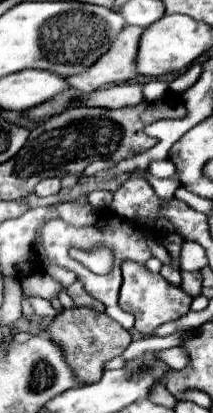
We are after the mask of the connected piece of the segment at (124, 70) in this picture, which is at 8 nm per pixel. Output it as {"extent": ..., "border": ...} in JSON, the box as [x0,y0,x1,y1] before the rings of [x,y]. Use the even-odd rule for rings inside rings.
{"extent":[67,26,143,92],"border":[[[125,26],[119,38],[113,42],[111,50],[103,54],[89,70],[67,78],[71,88],[79,92],[93,92],[97,88],[105,88],[111,84],[123,84],[137,78],[137,40],[141,38],[143,28],[139,26]]]}

